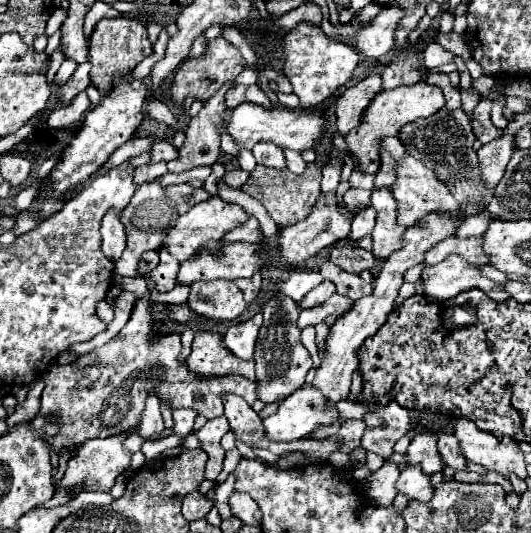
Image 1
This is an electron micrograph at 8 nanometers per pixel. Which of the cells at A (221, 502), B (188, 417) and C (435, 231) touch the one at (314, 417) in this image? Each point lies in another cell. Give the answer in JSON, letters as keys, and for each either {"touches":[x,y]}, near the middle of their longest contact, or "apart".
{"A":"apart","B":"apart","C":{"touches":[323,394]}}

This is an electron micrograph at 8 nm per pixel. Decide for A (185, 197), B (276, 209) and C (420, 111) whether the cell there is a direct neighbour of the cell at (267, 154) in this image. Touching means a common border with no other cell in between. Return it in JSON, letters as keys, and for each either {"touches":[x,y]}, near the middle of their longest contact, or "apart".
{"A":"apart","B":{"touches":[272,167]},"C":"apart"}

